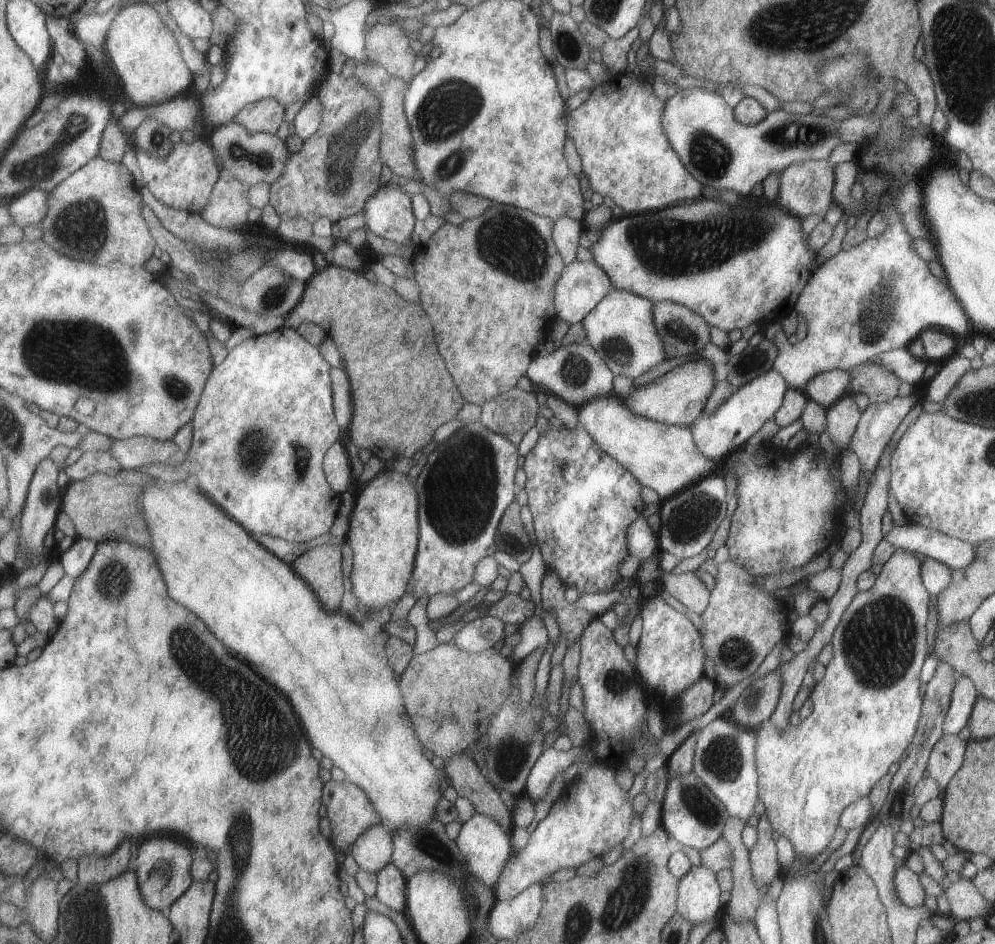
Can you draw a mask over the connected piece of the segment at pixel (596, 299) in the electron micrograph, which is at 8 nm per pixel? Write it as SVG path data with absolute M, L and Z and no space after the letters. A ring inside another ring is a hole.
M595 259L575 260L567 265L557 288L559 318L570 325L585 322L586 316L614 288Z

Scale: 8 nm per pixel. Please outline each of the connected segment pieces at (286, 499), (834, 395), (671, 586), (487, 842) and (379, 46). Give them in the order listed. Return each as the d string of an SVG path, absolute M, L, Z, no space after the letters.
M286 326L275 330L273 333L264 335L255 335L231 350L230 356L214 369L213 375L207 384L205 395L198 407L195 424L195 439L192 450L189 452L188 460L184 464L168 466L168 464L152 464L146 468L139 468L142 472L154 476L157 480L168 482L192 481L212 497L217 503L229 512L240 524L243 524L251 533L270 534L270 536L280 537L290 542L307 543L316 540L318 536L328 534L332 526L336 524L340 516L344 495L338 494L338 491L330 484L329 476L326 474L325 458L329 450L340 440L344 439L344 429L342 428L336 408L334 396L333 367L326 356L322 354L319 346L312 344L304 334L294 328Z
M826 370L808 380L804 391L811 400L822 404L827 410L836 400L851 392L850 380L852 376L849 371Z
M688 571L682 574L665 573L661 579L663 589L690 610L702 614L710 602L711 592L698 578L698 572Z
M476 813L469 821L464 823L457 843L464 851L468 862L470 862L470 870L478 876L478 880L498 888L498 882L500 882L506 866L516 852L513 837L509 832L506 832L505 828L502 828L502 824L498 824L498 820L494 820L490 816Z
M377 23L367 31L367 53L378 64L386 66L394 76L411 83L416 62L416 50L412 39L402 26Z

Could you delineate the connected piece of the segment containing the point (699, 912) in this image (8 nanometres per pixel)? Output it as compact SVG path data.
M692 866L679 880L677 910L693 926L717 920L722 908L716 873L706 866Z

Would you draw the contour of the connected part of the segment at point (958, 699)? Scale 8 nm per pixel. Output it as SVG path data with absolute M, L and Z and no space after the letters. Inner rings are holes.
M966 674L959 675L951 694L950 708L944 721L944 734L958 734L968 725L970 714L976 704L976 690L974 682Z

